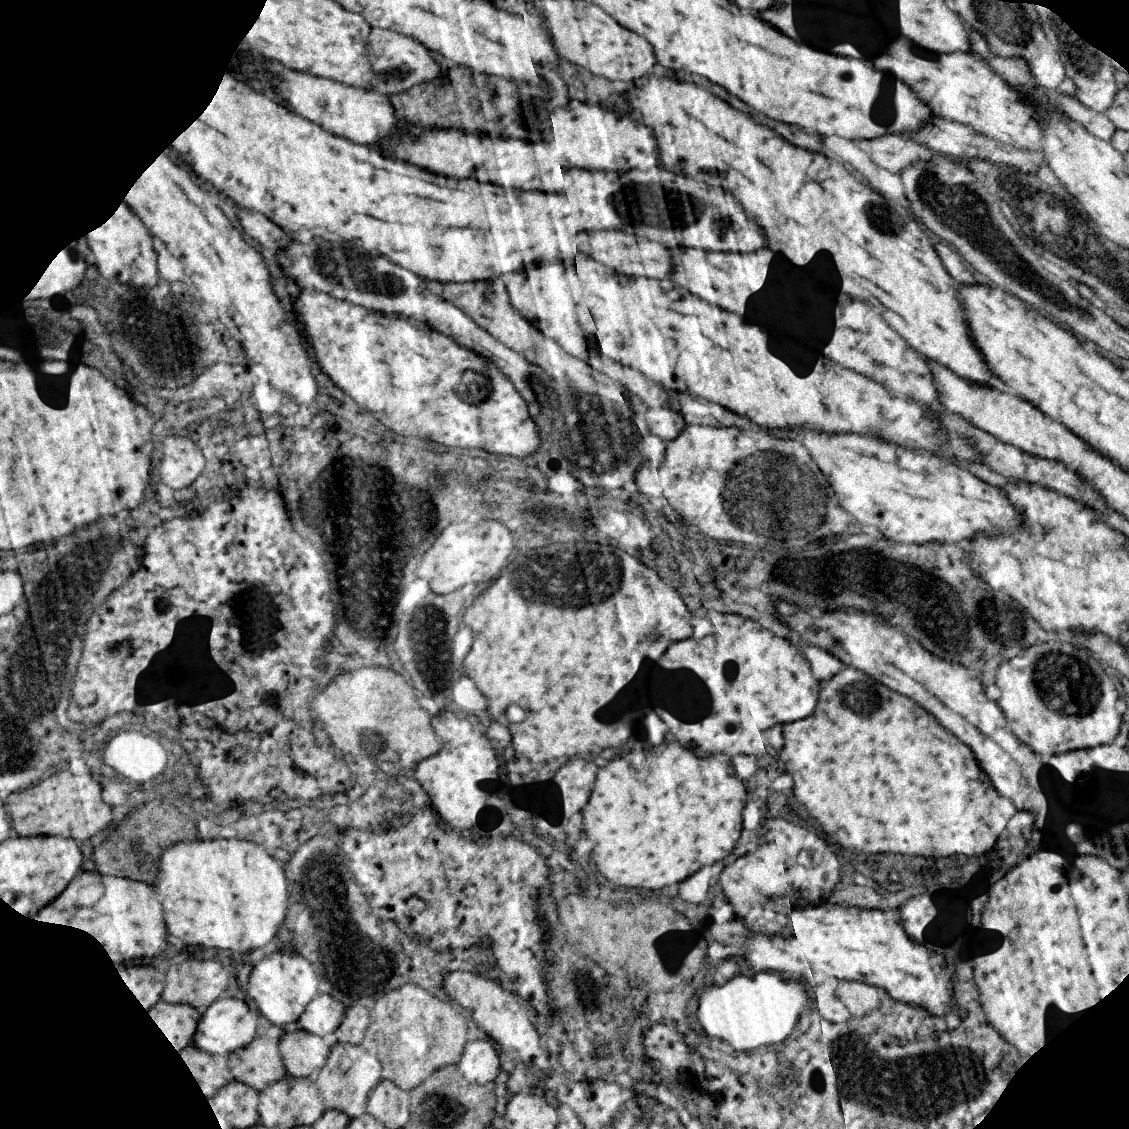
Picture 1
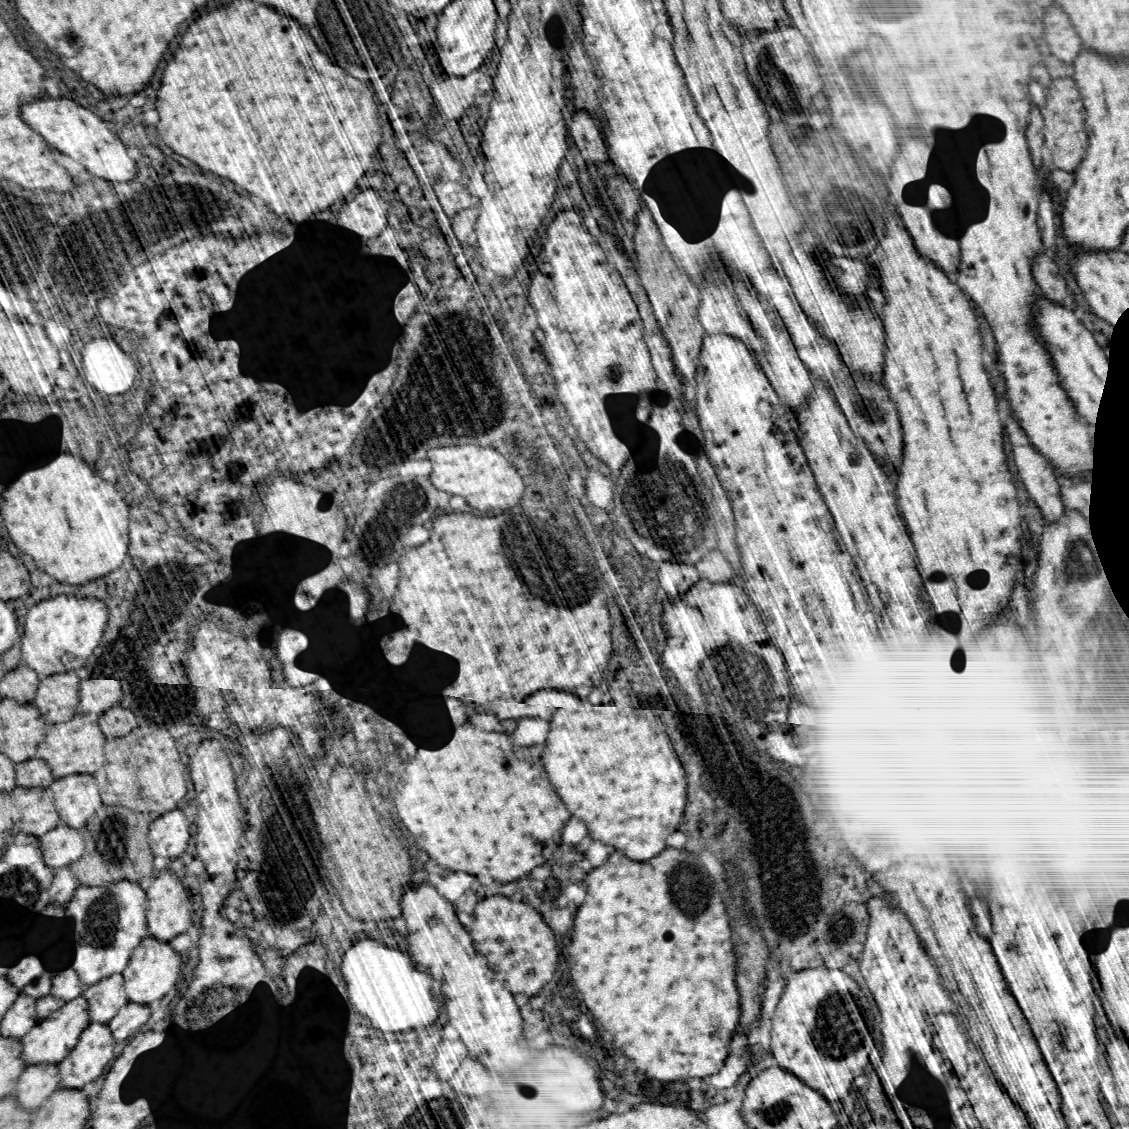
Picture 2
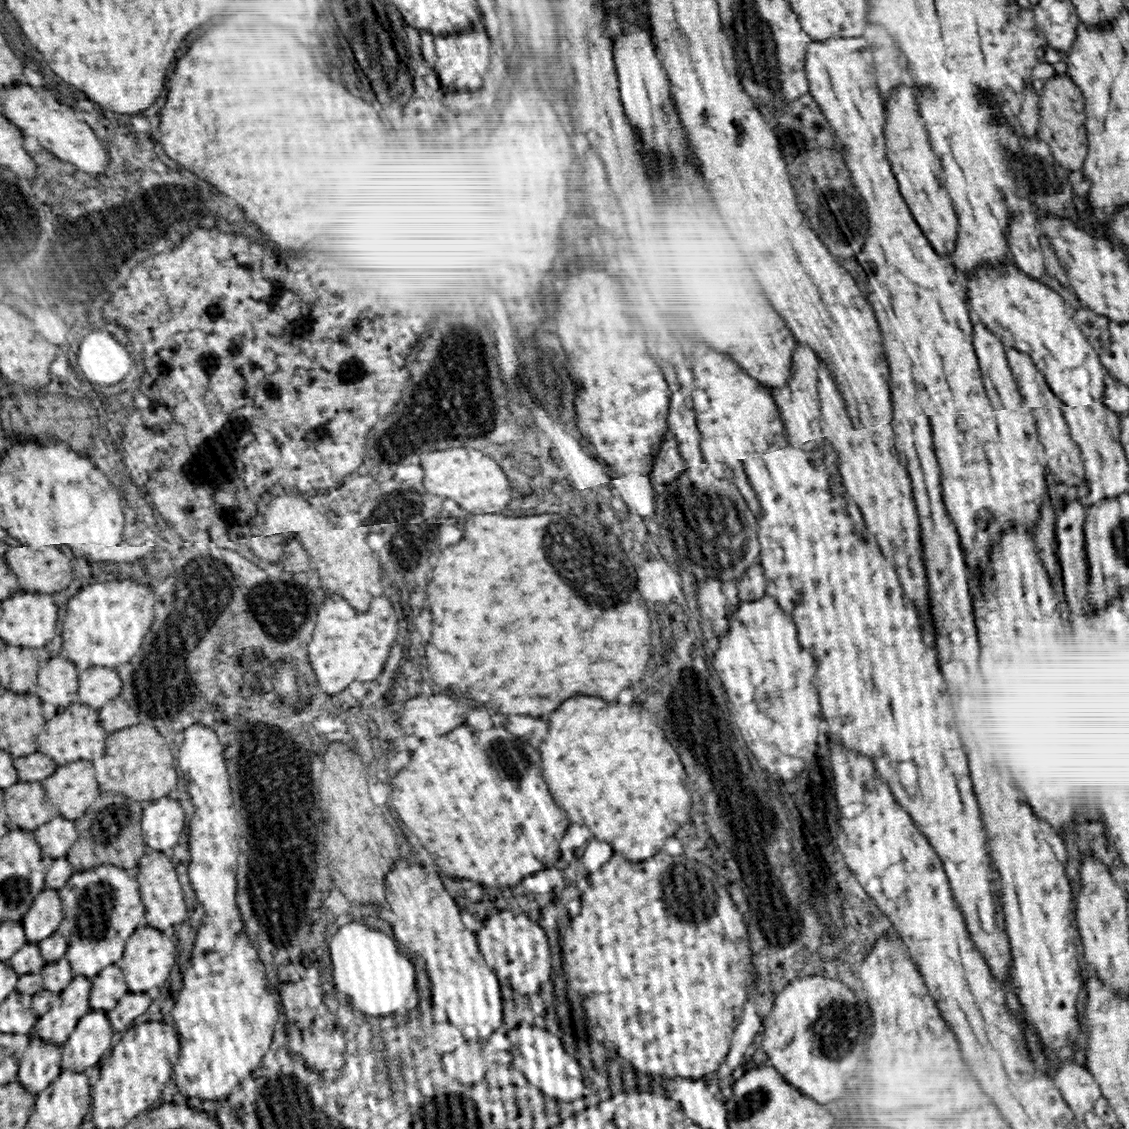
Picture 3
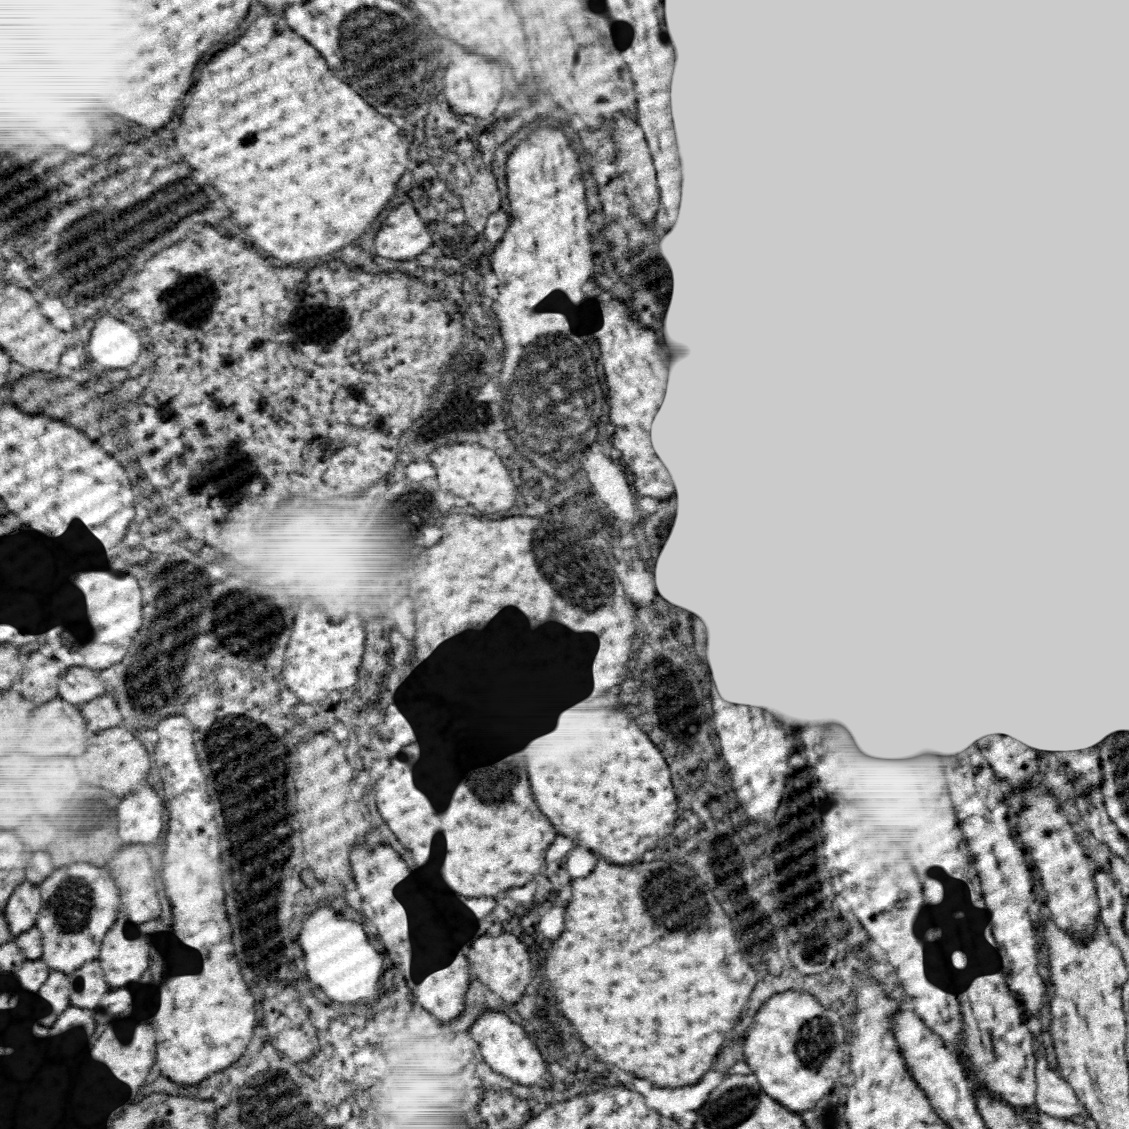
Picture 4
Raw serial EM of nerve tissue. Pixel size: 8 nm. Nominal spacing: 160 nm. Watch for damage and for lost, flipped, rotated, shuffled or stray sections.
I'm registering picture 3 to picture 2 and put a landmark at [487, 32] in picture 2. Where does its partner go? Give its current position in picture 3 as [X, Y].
[489, 35]

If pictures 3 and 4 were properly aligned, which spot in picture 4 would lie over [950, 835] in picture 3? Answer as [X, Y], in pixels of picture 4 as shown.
[932, 837]

